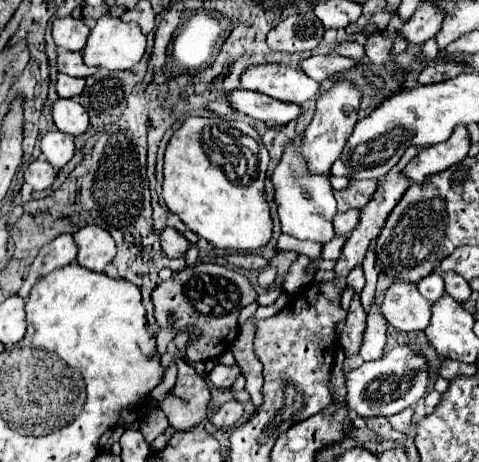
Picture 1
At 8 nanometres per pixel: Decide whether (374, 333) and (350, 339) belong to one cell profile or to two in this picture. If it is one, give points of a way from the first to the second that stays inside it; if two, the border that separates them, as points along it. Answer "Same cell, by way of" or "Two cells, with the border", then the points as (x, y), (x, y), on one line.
Two cells, with the border (360, 356), (359, 352), (362, 346), (363, 334), (365, 333), (366, 328), (366, 315)

